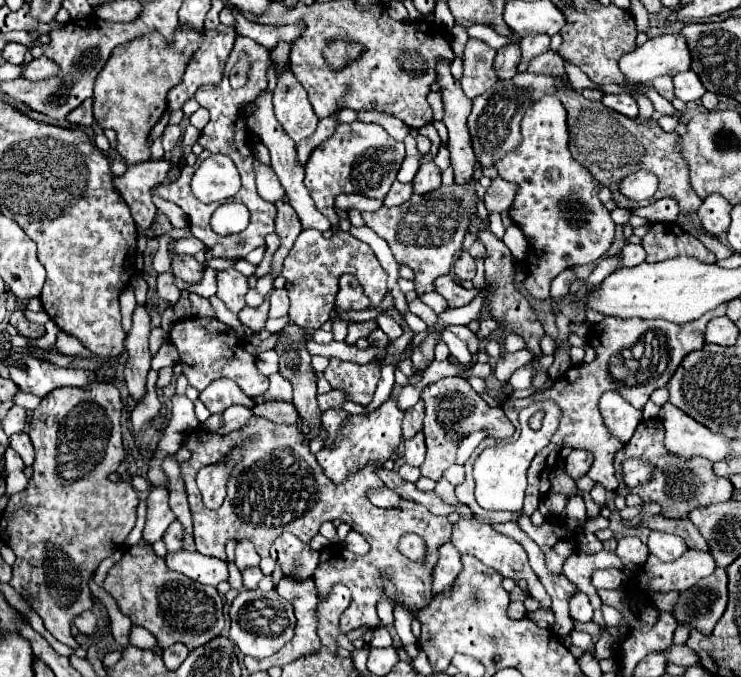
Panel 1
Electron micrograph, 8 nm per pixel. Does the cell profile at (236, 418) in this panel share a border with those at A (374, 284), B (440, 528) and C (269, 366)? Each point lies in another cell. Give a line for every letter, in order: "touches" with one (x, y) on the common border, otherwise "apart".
A: apart
B: touches (235, 430)
C: apart

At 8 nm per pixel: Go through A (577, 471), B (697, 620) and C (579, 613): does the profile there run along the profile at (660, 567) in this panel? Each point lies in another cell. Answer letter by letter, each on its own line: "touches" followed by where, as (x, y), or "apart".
A: apart
B: touches (699, 580)
C: apart

